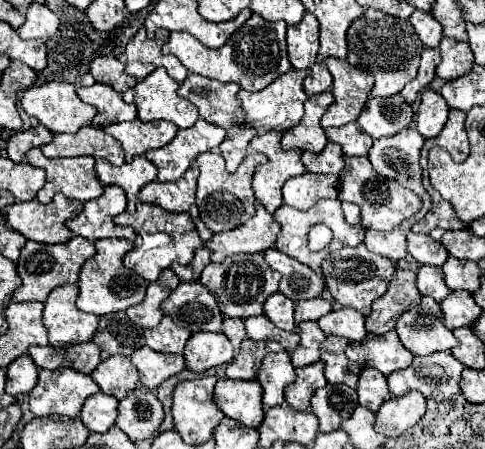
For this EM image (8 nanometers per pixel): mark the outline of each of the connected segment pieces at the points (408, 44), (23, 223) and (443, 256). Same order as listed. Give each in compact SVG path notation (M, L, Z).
M366 9L360 19L350 25L348 31L348 55L346 61L366 73L370 73L376 83L372 87L372 97L390 97L400 93L418 75L420 55L424 45L408 21L394 19L378 9Z
M56 195L48 205L32 199L26 203L14 203L4 209L6 221L12 229L36 243L66 243L72 233L66 221L82 211L80 201L72 201L64 195Z
M416 233L408 235L408 253L418 263L434 267L442 267L442 263L446 263L446 259L450 257L450 253L442 243L436 243L430 235L416 235Z

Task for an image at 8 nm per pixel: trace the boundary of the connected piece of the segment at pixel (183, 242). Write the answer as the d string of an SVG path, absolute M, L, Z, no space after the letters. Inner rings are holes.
M138 203L134 213L122 213L114 221L116 221L116 225L134 227L134 231L136 231L134 249L130 253L126 253L124 265L128 269L132 269L134 273L138 273L140 277L144 277L146 281L156 281L158 275L166 267L170 267L174 261L178 261L180 265L188 265L190 259L194 257L194 251L206 243L200 239L190 215L186 215L186 213L174 215L174 213L162 211L160 207L154 207L154 205Z

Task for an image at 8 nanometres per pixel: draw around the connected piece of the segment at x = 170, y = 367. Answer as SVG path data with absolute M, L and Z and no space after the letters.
M140 347L138 351L134 351L134 355L130 355L130 359L140 373L142 385L146 385L148 389L158 387L162 381L184 369L182 355L156 353L150 347Z

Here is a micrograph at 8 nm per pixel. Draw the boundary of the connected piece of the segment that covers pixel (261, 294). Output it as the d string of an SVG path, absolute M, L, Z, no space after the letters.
M254 253L254 255L230 255L222 263L210 263L202 271L200 281L218 299L224 315L248 319L264 313L262 309L264 301L278 291L280 275L264 261L262 253Z

